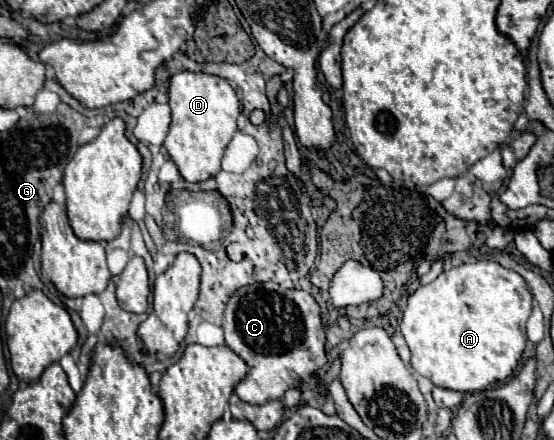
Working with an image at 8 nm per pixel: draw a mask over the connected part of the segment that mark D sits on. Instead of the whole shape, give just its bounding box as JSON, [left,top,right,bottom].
[165,71,241,183]

